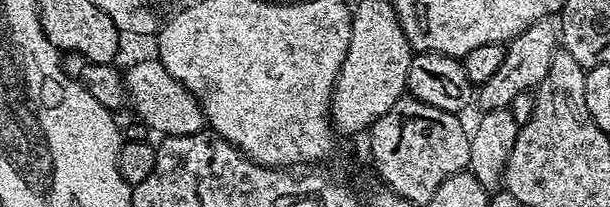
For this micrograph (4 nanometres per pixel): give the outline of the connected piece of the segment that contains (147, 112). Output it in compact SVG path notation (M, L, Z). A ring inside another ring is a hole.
M157 57L142 59L124 71L124 80L129 106L134 106L136 114L146 127L159 131L159 136L196 135L203 130L202 110L194 95L172 73L164 69Z

